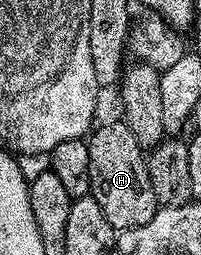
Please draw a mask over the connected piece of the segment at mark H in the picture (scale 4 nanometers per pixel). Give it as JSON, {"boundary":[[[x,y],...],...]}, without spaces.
{"boundary":[[[117,119],[100,125],[98,124],[87,137],[91,155],[90,194],[95,203],[103,207],[103,215],[107,215],[107,223],[111,223],[113,230],[143,227],[143,223],[148,223],[151,215],[155,215],[159,208],[155,191],[151,191],[146,154],[124,120]]]}

